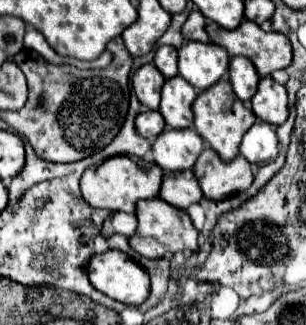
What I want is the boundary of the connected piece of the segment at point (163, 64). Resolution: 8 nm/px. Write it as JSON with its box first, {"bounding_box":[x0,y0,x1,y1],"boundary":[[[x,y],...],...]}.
{"bounding_box":[155,45,179,77],"boundary":[[[163,45],[157,49],[155,53],[155,67],[167,77],[175,77],[179,73],[177,69],[177,49],[171,47],[171,45]]]}

